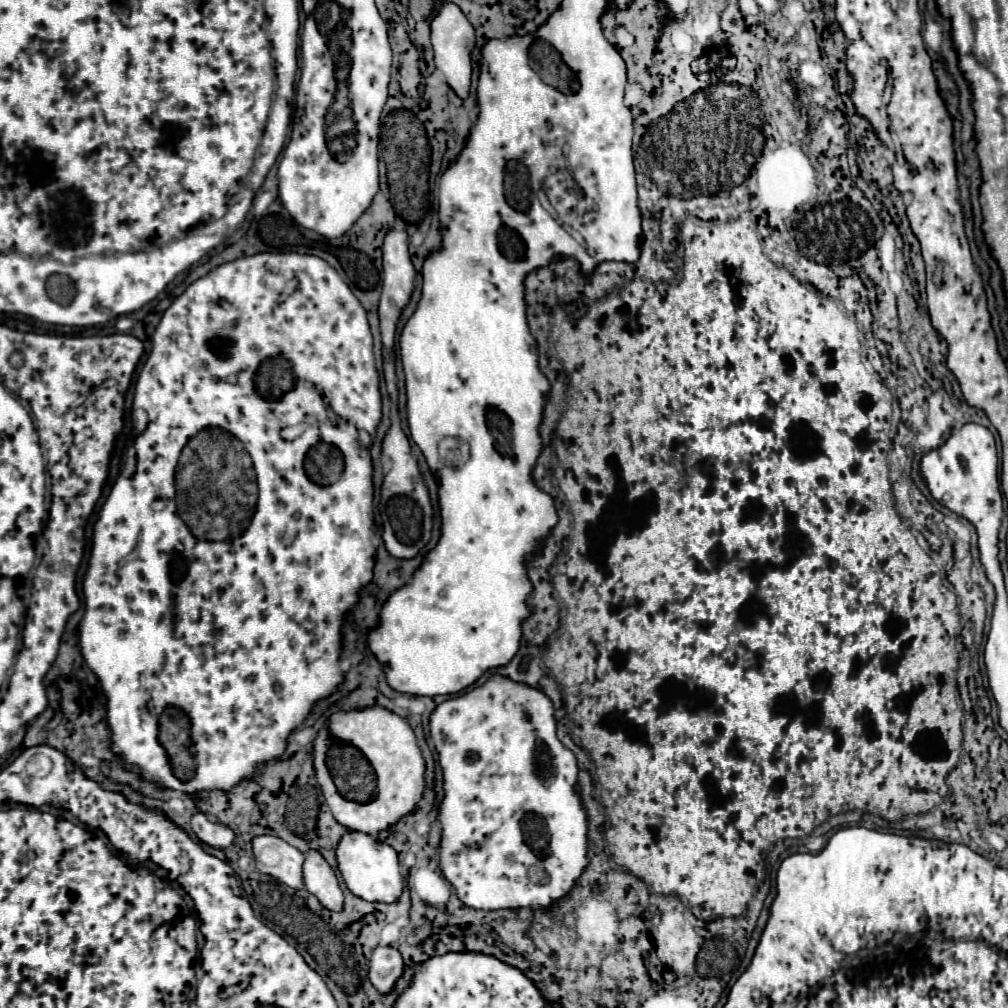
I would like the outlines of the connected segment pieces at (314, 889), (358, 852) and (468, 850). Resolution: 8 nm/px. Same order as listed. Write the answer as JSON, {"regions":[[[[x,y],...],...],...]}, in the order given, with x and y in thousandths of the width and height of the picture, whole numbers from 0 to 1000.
{"regions":[[[[307,843],[301,855],[301,879],[316,891],[316,895],[326,903],[340,901],[340,887],[332,865],[326,861],[324,853],[314,845]]],[[[346,823],[344,827],[338,829],[332,847],[340,875],[352,889],[366,895],[392,895],[398,889],[400,871],[396,863],[396,851],[386,837],[376,835],[368,827]]],[[[489,669],[481,679],[461,687],[459,690],[438,696],[426,710],[426,726],[432,738],[436,760],[439,766],[439,796],[434,808],[434,815],[438,819],[438,835],[434,841],[434,855],[441,869],[441,873],[451,881],[453,891],[475,903],[495,903],[495,901],[545,901],[557,889],[561,889],[570,873],[582,859],[582,808],[576,800],[574,788],[570,784],[572,778],[572,754],[564,742],[557,738],[551,728],[551,712],[549,712],[549,696],[535,683],[527,683],[525,679],[511,677],[505,671]]]]}

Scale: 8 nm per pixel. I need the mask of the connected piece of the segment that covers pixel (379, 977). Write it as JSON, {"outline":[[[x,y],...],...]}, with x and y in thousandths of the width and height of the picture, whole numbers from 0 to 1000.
{"outline":[[[374,938],[366,952],[366,972],[378,984],[384,986],[392,978],[392,972],[400,966],[400,952],[394,940]]]}

